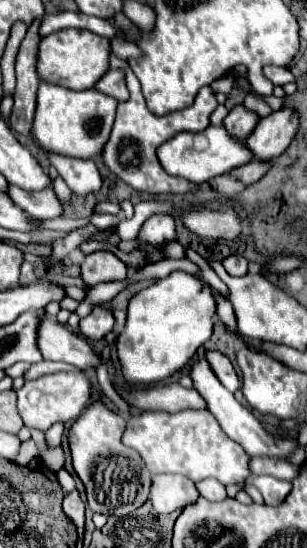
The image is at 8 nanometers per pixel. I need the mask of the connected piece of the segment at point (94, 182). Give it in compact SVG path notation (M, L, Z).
M48 154L48 160L52 162L52 166L58 170L58 174L64 178L64 182L70 186L74 194L86 196L102 188L102 178L94 160L76 160L56 154Z

